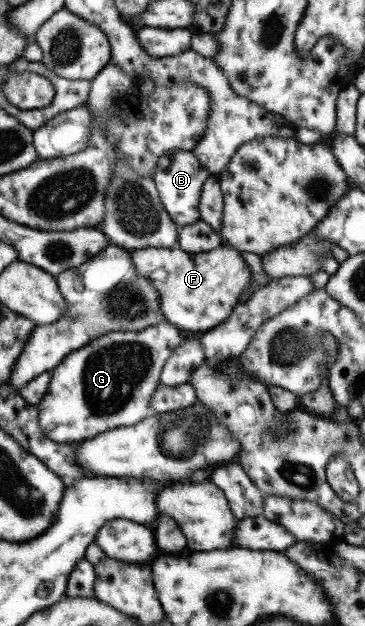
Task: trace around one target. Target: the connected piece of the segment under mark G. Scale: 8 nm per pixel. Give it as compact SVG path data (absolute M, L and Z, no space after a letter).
M164 321L138 332L111 332L75 350L51 372L48 390L39 408L39 426L49 441L77 443L106 430L131 426L154 411L151 397L160 384L160 375L168 357L192 332L177 329Z

